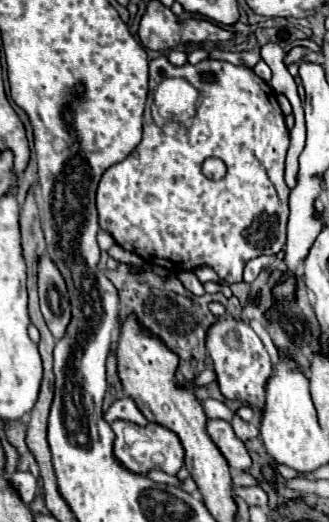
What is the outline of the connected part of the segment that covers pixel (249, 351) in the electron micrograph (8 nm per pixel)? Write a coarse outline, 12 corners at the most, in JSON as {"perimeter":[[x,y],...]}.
{"perimeter":[[218,318],[206,354],[228,400],[262,408],[274,364],[248,322]]}

